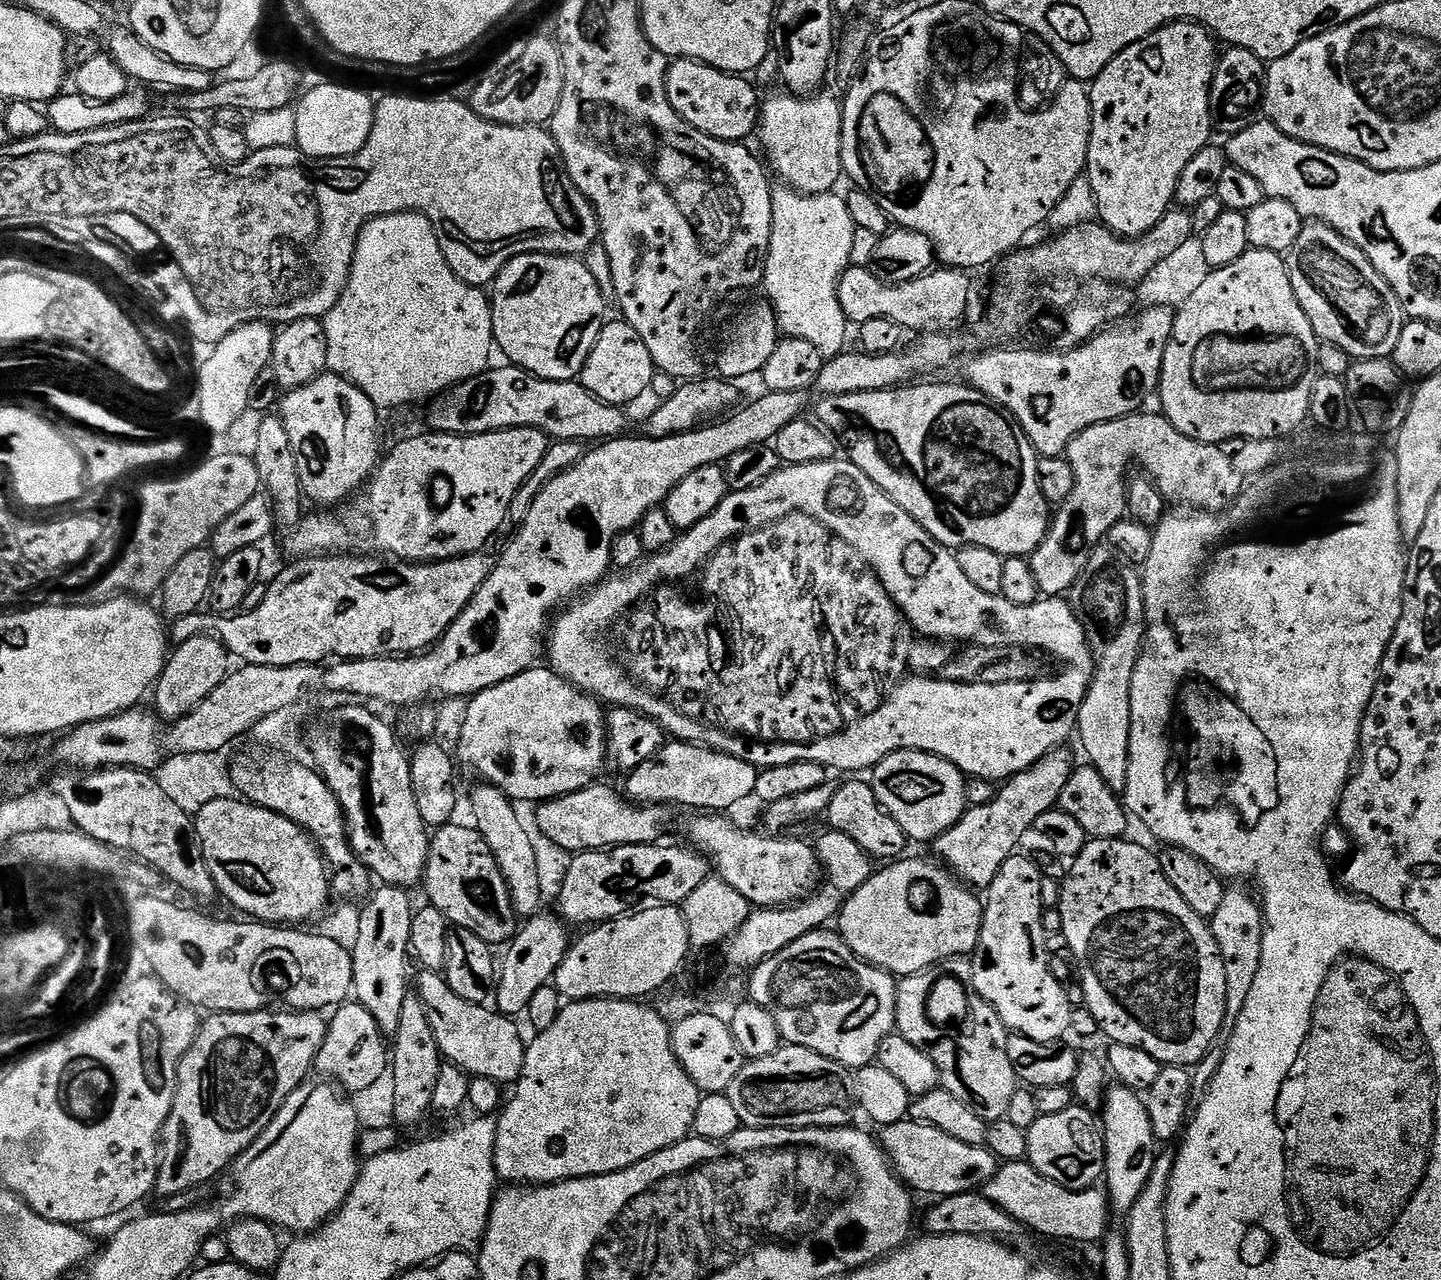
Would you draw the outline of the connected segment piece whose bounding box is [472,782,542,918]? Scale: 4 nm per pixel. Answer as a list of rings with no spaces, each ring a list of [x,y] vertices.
[[[483,782],[475,786],[477,788],[472,792],[472,816],[476,819],[474,827],[486,842],[486,846],[490,846],[498,862],[517,917],[534,916],[541,911],[542,904],[540,904],[540,860],[536,857],[535,846],[532,845],[533,833],[531,831],[528,833],[524,829],[524,824],[516,813],[517,805],[501,788]]]

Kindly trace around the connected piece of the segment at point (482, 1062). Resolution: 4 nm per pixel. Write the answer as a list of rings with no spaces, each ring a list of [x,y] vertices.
[[[424,970],[420,974],[418,995],[430,1018],[441,1057],[449,1064],[457,1064],[469,1077],[490,1078],[502,1086],[515,1085],[524,1069],[526,1051],[517,1021],[491,1007],[458,998],[439,971]]]

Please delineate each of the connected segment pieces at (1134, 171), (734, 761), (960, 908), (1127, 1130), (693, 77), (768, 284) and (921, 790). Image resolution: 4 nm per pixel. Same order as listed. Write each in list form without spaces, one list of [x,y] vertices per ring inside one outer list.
[[[1191,22],[1165,24],[1163,28],[1154,30],[1146,38],[1134,42],[1126,50],[1119,52],[1096,75],[1095,80],[1091,81],[1092,96],[1090,95],[1090,111],[1092,114],[1092,133],[1088,139],[1086,179],[1088,179],[1090,186],[1094,190],[1099,223],[1121,238],[1144,236],[1150,230],[1154,230],[1154,226],[1158,226],[1158,222],[1162,222],[1162,218],[1173,207],[1176,199],[1176,187],[1180,181],[1182,170],[1186,170],[1190,158],[1194,158],[1194,154],[1198,154],[1198,150],[1209,147],[1211,140],[1208,139],[1212,136],[1214,121],[1212,119],[1212,111],[1210,110],[1210,102],[1208,101],[1208,91],[1212,85],[1212,76],[1216,73],[1218,47],[1216,48],[1215,43],[1217,44],[1217,41],[1214,39],[1212,33],[1207,28],[1203,28],[1201,24],[1193,24]]]
[[[679,742],[665,743],[662,750],[658,750],[658,754],[654,754],[654,758],[650,758],[646,762],[642,762],[642,766],[638,766],[633,772],[627,773],[626,780],[628,780],[628,792],[626,791],[627,799],[641,805],[641,806],[673,806],[672,804],[681,804],[684,808],[700,808],[696,810],[703,810],[708,814],[724,814],[727,813],[727,808],[732,808],[735,804],[743,802],[747,796],[751,797],[756,791],[756,783],[760,777],[760,772],[754,766],[750,766],[750,762],[746,762],[742,758],[734,758],[730,754],[718,754],[709,748],[699,748],[698,746],[690,746],[689,744],[682,744]]]
[[[908,859],[885,863],[881,872],[880,869],[873,871],[872,877],[848,897],[838,917],[839,934],[856,957],[897,978],[926,970],[934,964],[943,964],[945,960],[971,957],[978,946],[984,917],[981,897],[976,897],[979,895],[943,863]]]
[[[1123,1086],[1107,1089],[1102,1105],[1102,1123],[1106,1142],[1103,1179],[1106,1181],[1108,1203],[1113,1213],[1127,1214],[1130,1206],[1134,1206],[1134,1201],[1138,1199],[1138,1194],[1142,1194],[1142,1186],[1146,1186],[1150,1170],[1154,1170],[1158,1155],[1154,1126],[1150,1126],[1150,1114],[1143,1099],[1131,1088]]]
[[[673,59],[669,63],[666,74],[666,94],[672,109],[702,134],[729,142],[747,141],[749,139],[747,136],[757,131],[762,100],[761,97],[756,97],[756,92],[758,92],[757,85],[751,79],[740,74],[711,68],[708,64],[701,64],[699,60]]]
[[[780,186],[772,194],[772,222],[770,250],[764,264],[763,291],[775,310],[776,323],[785,337],[802,338],[813,343],[825,359],[839,356],[847,347],[845,338],[848,320],[838,302],[837,286],[840,276],[850,266],[849,258],[857,227],[850,217],[847,199],[838,193],[805,196]]]
[[[909,748],[882,758],[882,762],[878,762],[870,772],[870,783],[878,802],[892,815],[894,822],[902,826],[902,830],[912,842],[916,840],[935,841],[936,837],[949,832],[964,817],[968,804],[964,789],[965,779],[964,773],[958,766],[942,759],[941,756],[935,756],[929,752],[915,752]]]

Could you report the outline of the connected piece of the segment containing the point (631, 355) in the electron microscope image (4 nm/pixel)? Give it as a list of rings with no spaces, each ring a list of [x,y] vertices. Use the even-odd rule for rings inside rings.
[[[622,318],[615,319],[609,319],[598,334],[598,342],[594,342],[584,369],[580,371],[578,382],[603,404],[629,406],[643,392],[645,394],[649,391],[651,380],[658,369],[652,363],[650,350],[646,350],[646,342],[638,338],[634,326],[630,326]]]

